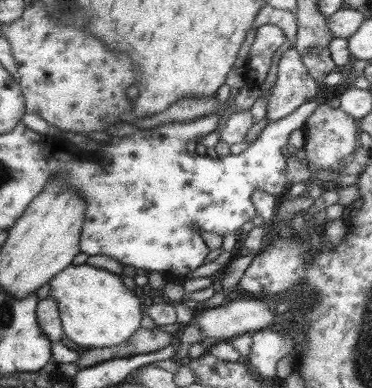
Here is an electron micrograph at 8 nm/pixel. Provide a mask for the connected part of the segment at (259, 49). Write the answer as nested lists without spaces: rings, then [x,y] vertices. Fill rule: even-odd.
[[[264,24],[257,29],[255,42],[249,50],[246,70],[257,73],[257,84],[265,83],[269,70],[273,66],[273,55],[288,41],[283,30],[274,24]]]

